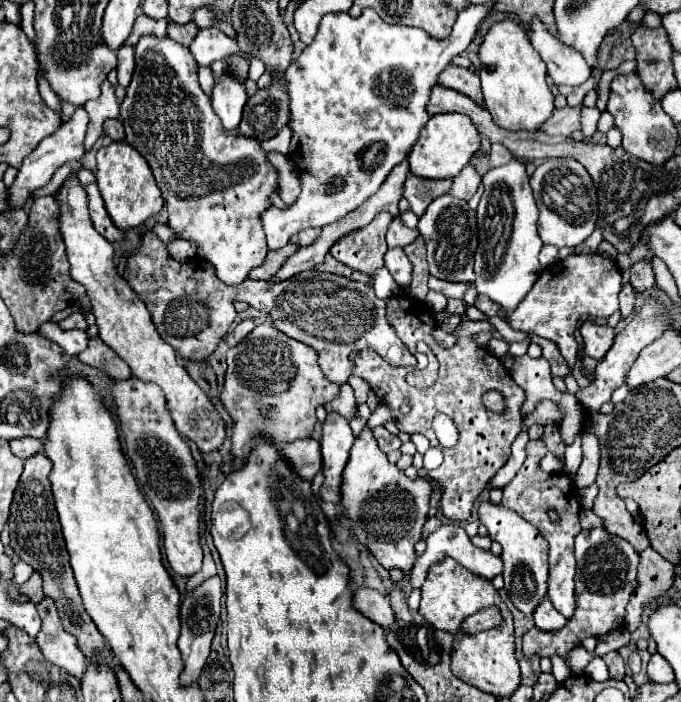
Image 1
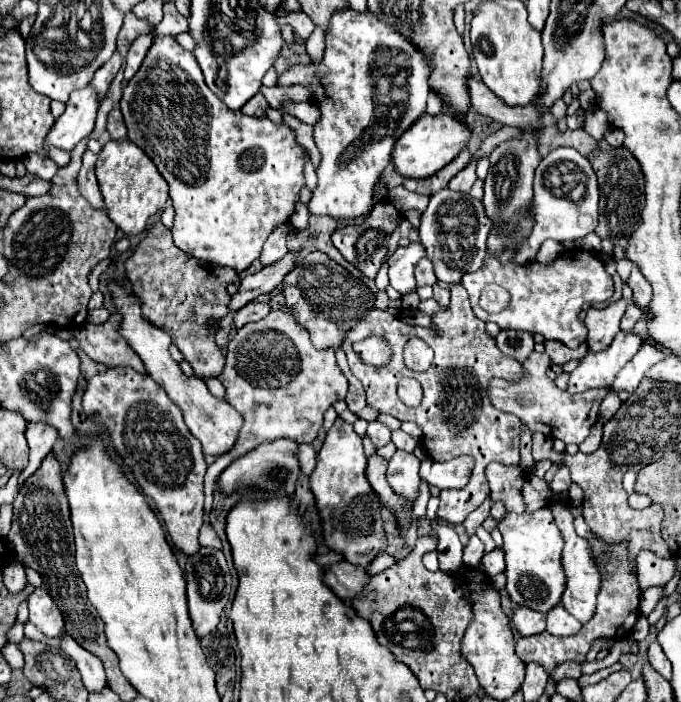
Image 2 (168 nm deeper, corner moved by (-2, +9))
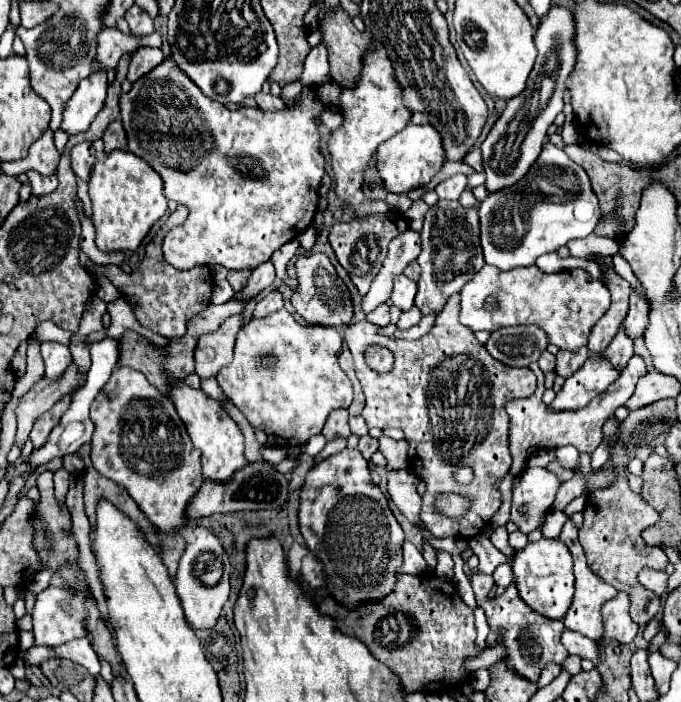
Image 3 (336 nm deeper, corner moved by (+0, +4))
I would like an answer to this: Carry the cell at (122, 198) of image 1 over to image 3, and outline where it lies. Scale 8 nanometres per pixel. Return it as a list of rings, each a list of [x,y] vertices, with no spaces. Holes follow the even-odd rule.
[[[113,150],[103,162],[97,162],[91,170],[91,178],[89,178],[89,198],[93,202],[93,226],[95,226],[95,244],[99,250],[103,252],[115,252],[115,250],[137,250],[139,244],[143,242],[143,238],[147,236],[147,232],[151,230],[151,226],[165,214],[167,210],[167,200],[163,196],[163,182],[161,176],[143,160],[137,158],[131,152],[123,152],[123,150]]]

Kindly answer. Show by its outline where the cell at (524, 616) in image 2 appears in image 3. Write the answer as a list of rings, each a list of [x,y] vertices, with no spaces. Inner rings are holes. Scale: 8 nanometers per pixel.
[[[478,572],[473,574],[471,582],[477,604],[485,610],[485,616],[487,616],[487,622],[491,628],[491,632],[487,636],[487,646],[489,648],[503,646],[507,650],[505,664],[509,666],[509,670],[513,670],[515,674],[519,674],[521,678],[525,678],[529,682],[537,682],[539,674],[547,662],[555,662],[555,664],[565,662],[569,652],[565,650],[565,646],[561,646],[561,632],[565,630],[563,622],[545,618],[545,616],[537,614],[535,610],[531,610],[517,594],[515,582],[509,584],[505,588],[505,592],[493,600],[488,596],[494,584],[492,575]],[[501,632],[503,632],[503,636],[501,636]]]

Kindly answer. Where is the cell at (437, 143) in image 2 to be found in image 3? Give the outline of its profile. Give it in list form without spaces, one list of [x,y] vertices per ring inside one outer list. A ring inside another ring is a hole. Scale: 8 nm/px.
[[[409,124],[409,126],[405,126],[405,130],[397,132],[393,138],[385,140],[377,148],[375,158],[377,158],[377,170],[381,176],[383,188],[387,192],[405,194],[409,190],[429,184],[429,180],[441,170],[443,160],[445,160],[445,152],[441,146],[441,136],[437,134],[437,130],[433,126]]]

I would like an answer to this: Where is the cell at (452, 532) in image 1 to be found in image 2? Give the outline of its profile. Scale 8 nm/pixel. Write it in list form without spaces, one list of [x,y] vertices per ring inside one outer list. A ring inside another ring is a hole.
[[[493,549],[493,551],[485,553],[481,563],[483,563],[485,573],[487,573],[489,577],[493,577],[493,575],[497,575],[497,573],[505,571],[505,555],[503,555],[503,551],[501,551],[501,549]]]

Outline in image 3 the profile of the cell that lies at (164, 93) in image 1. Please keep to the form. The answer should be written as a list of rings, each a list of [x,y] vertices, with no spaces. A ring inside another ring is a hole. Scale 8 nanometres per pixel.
[[[167,58],[163,64],[159,64],[157,68],[153,68],[149,74],[145,74],[143,78],[139,78],[133,88],[127,94],[121,94],[119,98],[119,106],[121,106],[121,122],[125,126],[127,132],[127,140],[129,140],[129,152],[133,152],[135,156],[143,158],[145,162],[149,162],[153,166],[153,170],[163,178],[163,186],[165,186],[165,196],[169,200],[175,200],[177,204],[187,206],[189,216],[181,226],[175,226],[163,240],[163,254],[165,260],[175,266],[175,268],[195,268],[195,266],[211,266],[211,264],[221,264],[229,270],[241,270],[241,268],[257,268],[259,264],[263,264],[265,260],[271,258],[271,254],[275,250],[279,250],[285,242],[297,238],[297,234],[301,234],[303,230],[309,228],[317,206],[319,206],[319,194],[317,188],[321,184],[321,178],[325,174],[325,156],[321,154],[321,134],[317,128],[317,120],[321,116],[321,112],[325,110],[325,104],[321,102],[315,86],[305,86],[301,90],[301,96],[291,104],[285,106],[283,110],[277,112],[263,112],[261,108],[249,108],[249,106],[241,106],[235,110],[229,110],[227,106],[207,98],[177,66],[171,58]]]

